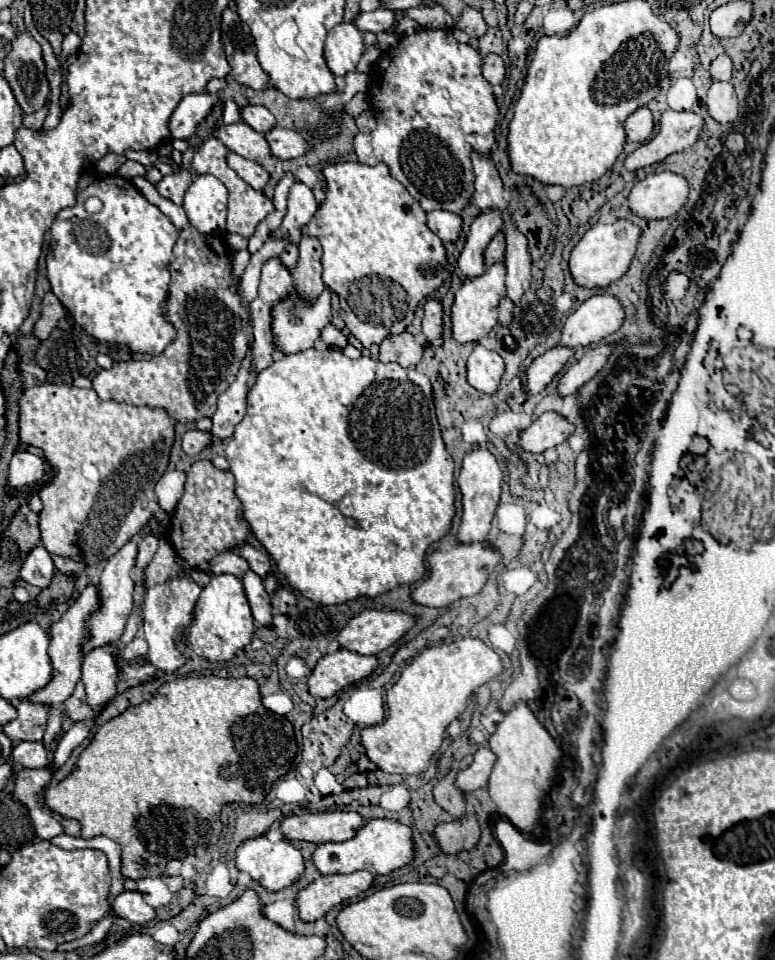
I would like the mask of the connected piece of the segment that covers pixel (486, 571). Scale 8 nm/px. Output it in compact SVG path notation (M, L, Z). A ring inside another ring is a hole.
M457 542L449 552L435 550L427 558L429 576L419 584L419 588L415 588L413 600L425 606L449 606L465 596L475 596L485 586L499 560L501 554L487 542L473 542L473 544Z

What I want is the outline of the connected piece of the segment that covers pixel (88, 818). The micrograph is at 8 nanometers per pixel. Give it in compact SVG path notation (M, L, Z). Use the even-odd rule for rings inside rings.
M217 676L177 678L173 682L163 684L159 694L153 696L149 702L143 702L141 706L127 708L123 714L119 714L117 718L103 724L97 730L91 744L81 752L81 756L75 764L75 770L65 780L61 780L57 786L49 786L45 790L45 804L53 812L57 812L65 818L79 820L81 822L81 838L85 838L85 840L95 838L95 836L109 836L109 838L117 840L123 848L121 862L123 862L123 876L125 878L133 878L133 880L159 878L165 874L167 862L175 860L175 852L177 852L177 860L183 860L197 846L209 846L209 844L215 844L219 840L219 836L221 836L219 812L225 804L229 804L229 802L261 804L265 800L267 792L271 790L273 780L277 780L279 776L283 776L291 770L295 756L297 756L297 742L295 742L293 724L285 716L279 716L261 704L259 684L253 678L247 678L247 676L245 678L217 678Z

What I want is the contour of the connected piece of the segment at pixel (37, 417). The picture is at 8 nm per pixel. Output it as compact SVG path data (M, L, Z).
M41 384L27 388L19 406L21 442L41 448L49 466L57 468L53 482L43 486L39 492L43 500L43 510L39 514L41 542L49 554L61 554L85 564L95 564L121 550L151 518L163 522L167 512L159 508L153 486L167 470L169 454L175 442L175 420L163 408L109 402L101 400L93 388L75 388L65 384Z

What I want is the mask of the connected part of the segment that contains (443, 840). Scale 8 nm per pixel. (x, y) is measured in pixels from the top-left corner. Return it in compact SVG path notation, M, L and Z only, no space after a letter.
M469 814L465 818L457 818L453 822L439 824L435 828L437 844L443 852L461 852L461 850L471 850L475 842L479 842L479 822L477 814Z

